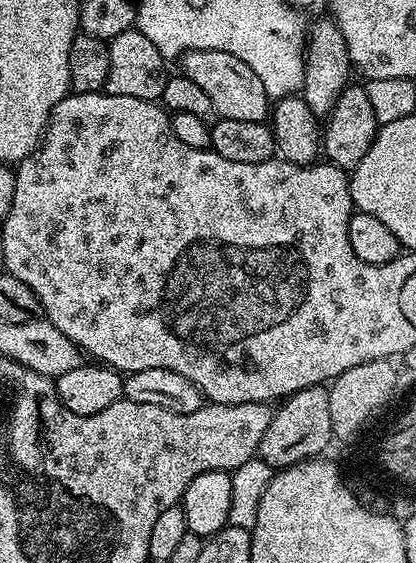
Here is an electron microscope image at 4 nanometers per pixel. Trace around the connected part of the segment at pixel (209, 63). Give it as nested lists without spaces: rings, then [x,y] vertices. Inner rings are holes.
[[[190,49],[183,54],[183,76],[194,79],[206,95],[210,95],[210,103],[214,103],[217,114],[226,119],[246,119],[247,121],[264,121],[270,113],[270,98],[266,95],[266,87],[262,87],[262,79],[242,63],[242,59],[234,59],[226,51],[213,49]]]

